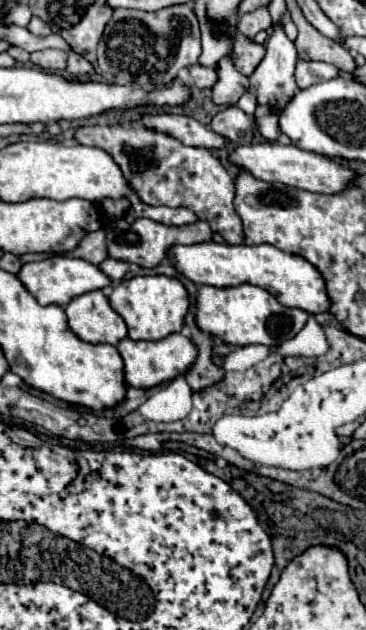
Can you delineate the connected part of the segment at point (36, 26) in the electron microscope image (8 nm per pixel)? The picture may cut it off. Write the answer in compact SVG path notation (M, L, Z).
M31 17L31 21L29 21L27 29L29 29L33 35L39 35L39 37L43 37L43 35L49 35L49 33L51 33L49 25L47 25L45 21L41 21L39 17Z

